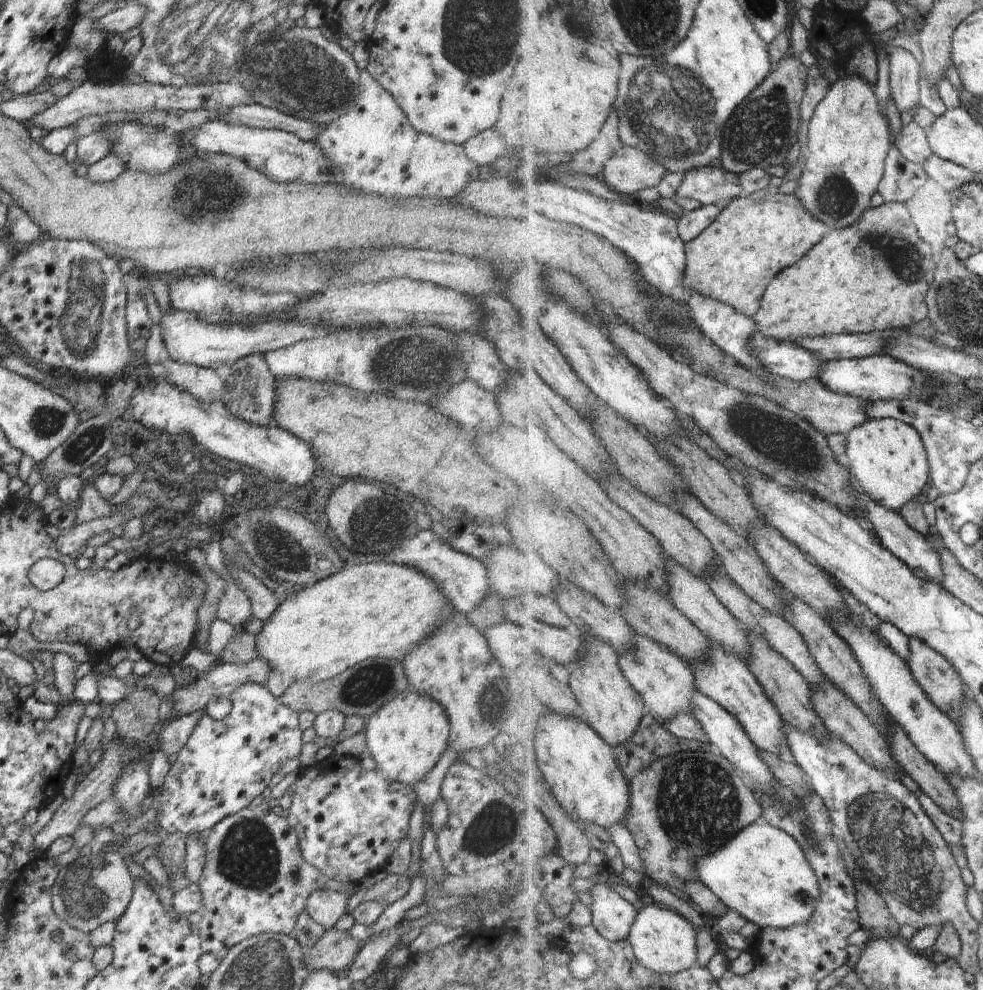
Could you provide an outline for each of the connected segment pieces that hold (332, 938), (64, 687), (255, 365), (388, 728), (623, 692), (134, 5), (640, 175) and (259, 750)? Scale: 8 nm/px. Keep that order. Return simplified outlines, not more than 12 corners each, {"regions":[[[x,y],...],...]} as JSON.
{"regions":[[[328,929],[304,962],[311,971],[338,973],[361,946],[348,931]],[[54,654],[54,670],[59,703],[75,700],[74,672],[79,663],[69,654]],[[263,353],[233,363],[220,400],[252,424],[276,427],[276,379]],[[402,692],[366,718],[386,780],[424,780],[446,750],[442,705]],[[596,636],[570,686],[590,723],[626,744],[648,713],[621,655]],[[146,6],[126,7],[98,17],[96,26],[123,34],[143,28]],[[625,145],[602,177],[616,192],[637,198],[668,173],[644,150]],[[242,684],[202,714],[160,786],[186,836],[260,796],[302,752],[298,713]]]}

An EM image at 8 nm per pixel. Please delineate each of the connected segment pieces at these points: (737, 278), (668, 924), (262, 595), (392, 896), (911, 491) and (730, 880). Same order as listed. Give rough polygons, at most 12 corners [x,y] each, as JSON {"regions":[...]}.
{"regions":[[[797,194],[733,200],[688,241],[686,288],[755,317],[833,227]],[[653,902],[629,940],[638,960],[660,974],[699,964],[697,928]],[[228,561],[226,572],[250,600],[253,618],[270,620],[281,600],[261,579]],[[388,875],[349,897],[349,912],[366,901],[402,900],[411,876]],[[869,418],[849,436],[854,479],[898,512],[924,498],[921,432]],[[762,820],[698,863],[750,922],[814,918],[820,880],[794,835]]]}

